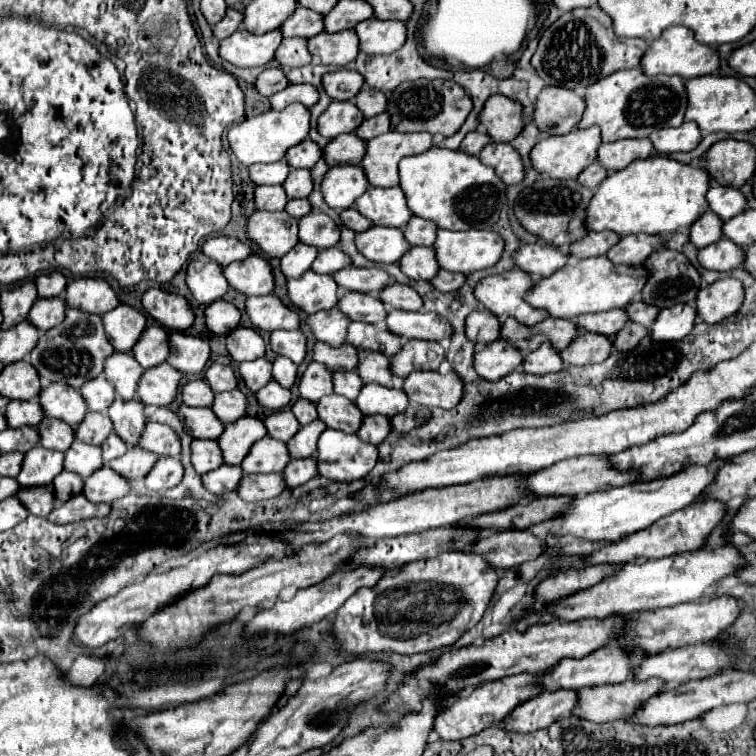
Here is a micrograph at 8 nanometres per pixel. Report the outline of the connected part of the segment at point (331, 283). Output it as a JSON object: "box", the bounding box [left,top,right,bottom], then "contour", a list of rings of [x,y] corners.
{"box":[289,270,337,314],"contour":[[[313,270],[305,272],[297,280],[289,280],[289,298],[291,302],[305,310],[307,314],[329,310],[333,308],[337,300],[337,282],[329,274],[317,274]]]}

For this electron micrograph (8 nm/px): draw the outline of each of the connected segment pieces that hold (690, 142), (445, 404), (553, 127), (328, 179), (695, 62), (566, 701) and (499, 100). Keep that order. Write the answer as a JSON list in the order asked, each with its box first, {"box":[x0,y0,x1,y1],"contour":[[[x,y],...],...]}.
[{"box":[649,122,703,154],"contour":[[[683,122],[677,128],[661,128],[661,132],[653,132],[649,136],[657,154],[673,154],[673,152],[691,152],[703,140],[701,128],[693,122]]]},{"box":[403,372,465,408],"contour":[[[413,372],[407,376],[403,388],[409,394],[409,402],[423,408],[455,408],[465,394],[463,378],[457,372],[449,372],[445,376],[439,372]]]},{"box":[535,86,585,136],"contour":[[[547,86],[537,96],[535,124],[545,136],[571,132],[581,122],[585,106],[583,96],[569,92],[567,88]]]},{"box":[323,164,369,208],"contour":[[[339,164],[333,166],[323,180],[323,198],[331,208],[351,208],[355,200],[369,188],[369,180],[365,176],[363,166]]]},{"box":[643,28,719,80],"contour":[[[667,28],[661,34],[661,38],[651,42],[649,52],[645,54],[645,60],[643,60],[643,68],[645,68],[645,72],[649,72],[649,76],[653,76],[653,74],[679,74],[685,80],[691,80],[697,76],[719,72],[719,54],[713,46],[705,46],[699,40],[695,40],[693,30]]]},{"box":[505,690,577,732],"contour":[[[555,690],[543,692],[533,700],[517,706],[511,714],[511,722],[505,724],[507,730],[513,732],[535,732],[551,726],[559,716],[569,716],[577,708],[577,692],[575,690]]]},{"box":[479,94,523,142],"contour":[[[495,94],[485,102],[479,122],[487,128],[493,142],[511,142],[523,132],[523,106],[517,100]]]}]

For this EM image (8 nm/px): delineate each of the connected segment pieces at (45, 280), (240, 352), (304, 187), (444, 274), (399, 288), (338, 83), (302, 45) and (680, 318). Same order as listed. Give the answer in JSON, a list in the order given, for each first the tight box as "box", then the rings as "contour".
[{"box":[35,270,67,298],"contour":[[[53,270],[53,272],[37,276],[35,284],[37,284],[39,296],[43,296],[43,298],[61,296],[65,292],[65,288],[67,288],[67,278],[59,270]]]},{"box":[227,328,265,362],"contour":[[[235,328],[227,336],[227,350],[235,362],[257,360],[265,356],[265,340],[253,328]]]},{"box":[283,168,313,198],"contour":[[[307,168],[291,170],[291,174],[285,180],[283,188],[285,188],[285,192],[287,192],[289,198],[307,198],[313,192],[311,170],[307,170]]]},{"box":[431,270,465,292],"contour":[[[439,270],[439,274],[431,280],[431,284],[441,292],[453,292],[465,284],[465,276],[449,270]]]},{"box":[381,282,423,312],"contour":[[[399,282],[389,284],[389,286],[381,292],[381,300],[383,300],[383,304],[387,304],[387,306],[391,306],[391,308],[411,310],[411,312],[421,310],[421,308],[413,308],[413,306],[421,306],[421,304],[423,304],[423,300],[421,300],[421,296],[417,294],[417,290],[413,290],[411,286],[399,284]]]},{"box":[323,70,365,100],"contour":[[[337,70],[323,76],[323,88],[333,100],[353,100],[365,78],[357,70]]]},{"box":[275,38,311,68],"contour":[[[285,38],[275,54],[275,60],[283,68],[295,68],[295,66],[307,66],[311,62],[311,54],[307,50],[305,38]]]},{"box":[649,304,697,342],"contour":[[[675,304],[673,308],[663,308],[653,328],[649,328],[649,336],[659,342],[683,340],[693,330],[695,318],[697,310],[689,304]]]}]

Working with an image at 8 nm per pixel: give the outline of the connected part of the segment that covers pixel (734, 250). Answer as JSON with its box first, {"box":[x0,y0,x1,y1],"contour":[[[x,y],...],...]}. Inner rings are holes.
{"box":[699,238,745,272],"contour":[[[721,238],[717,244],[699,250],[699,264],[707,270],[729,272],[745,262],[745,248],[733,244],[729,238]]]}

